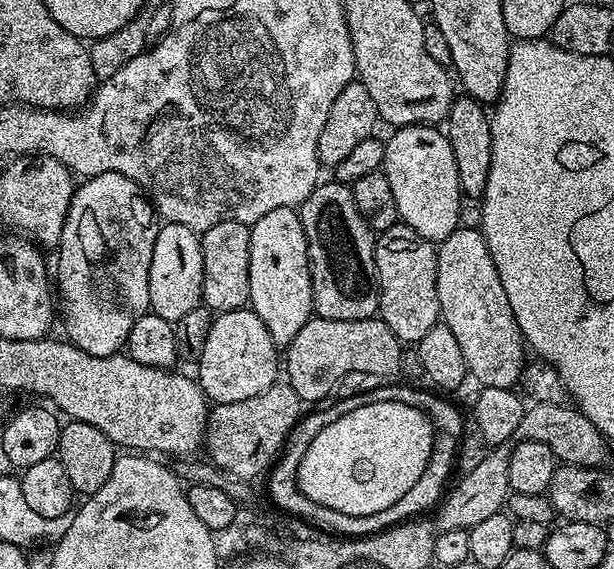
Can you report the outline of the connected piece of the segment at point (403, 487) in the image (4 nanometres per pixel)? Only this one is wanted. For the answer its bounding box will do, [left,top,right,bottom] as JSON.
[295,403,436,515]

